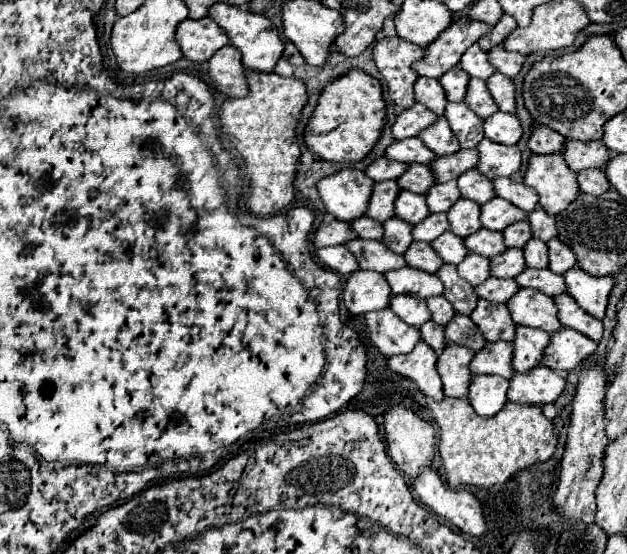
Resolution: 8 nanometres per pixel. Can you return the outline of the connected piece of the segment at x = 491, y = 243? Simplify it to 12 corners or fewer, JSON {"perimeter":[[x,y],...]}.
{"perimeter":[[487,228],[467,236],[471,252],[493,258],[507,250],[501,232]]}

